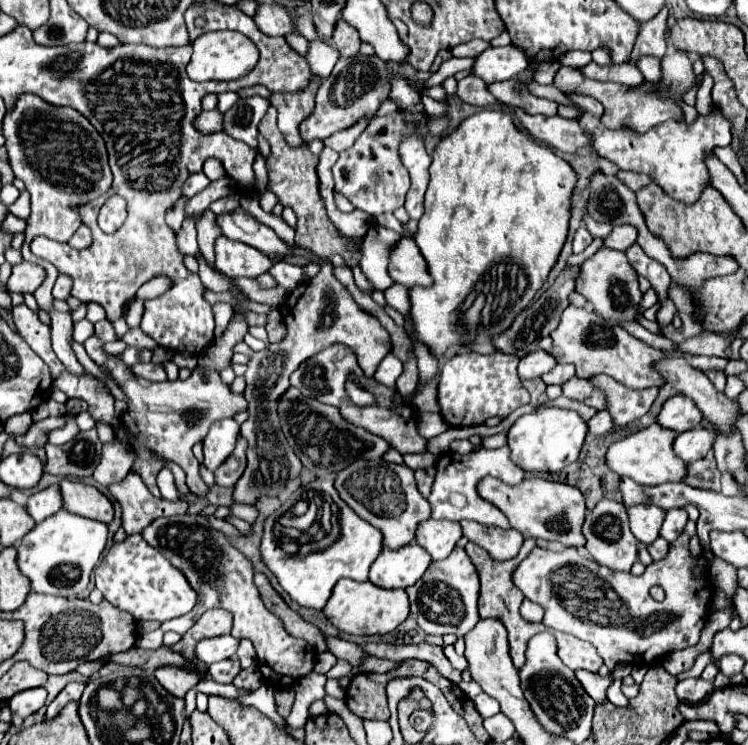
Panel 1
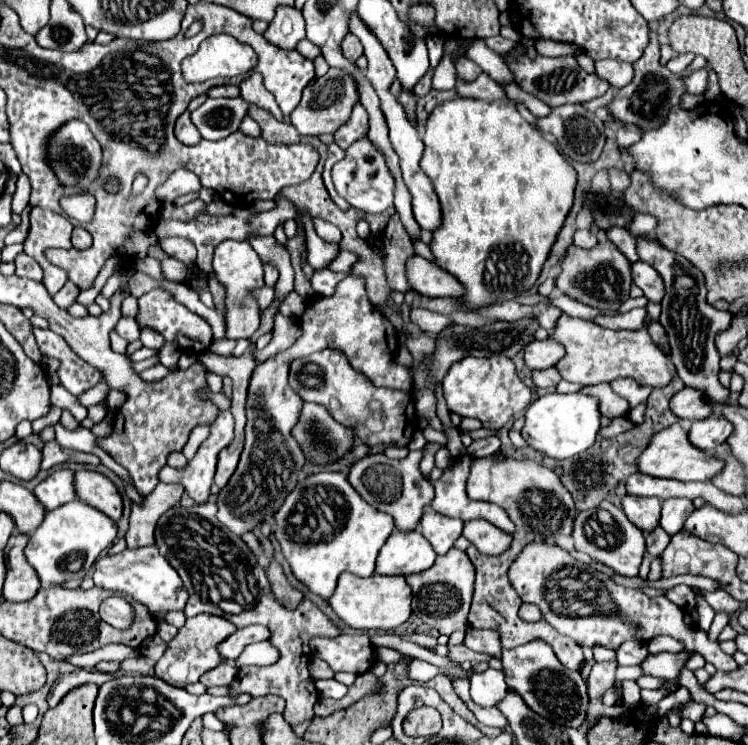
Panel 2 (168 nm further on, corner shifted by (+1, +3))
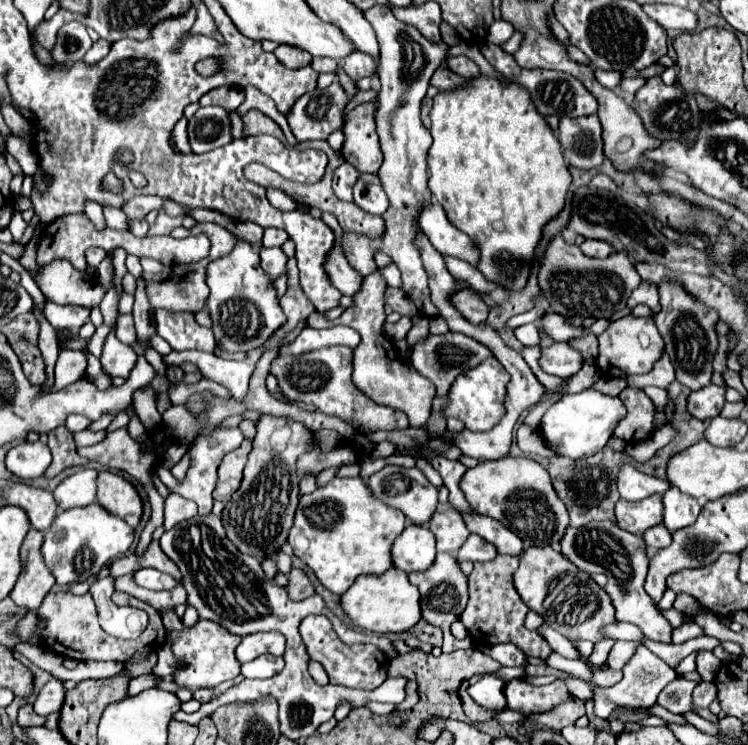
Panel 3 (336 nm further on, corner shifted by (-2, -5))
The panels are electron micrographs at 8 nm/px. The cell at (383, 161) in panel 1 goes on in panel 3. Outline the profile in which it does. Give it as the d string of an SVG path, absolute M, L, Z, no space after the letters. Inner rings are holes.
M361 172L359 180L353 184L353 202L373 216L383 216L383 212L389 208L387 194L383 192L381 180L377 174Z

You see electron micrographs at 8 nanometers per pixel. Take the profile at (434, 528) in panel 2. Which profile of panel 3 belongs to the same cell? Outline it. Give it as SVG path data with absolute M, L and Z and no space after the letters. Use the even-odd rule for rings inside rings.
M453 508L435 512L433 518L429 520L429 528L437 538L437 552L447 552L453 556L455 552L459 552L459 548L471 534L459 512L455 512Z

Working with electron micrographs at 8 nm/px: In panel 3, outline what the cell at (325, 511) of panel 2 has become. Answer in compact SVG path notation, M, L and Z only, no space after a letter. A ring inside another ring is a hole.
M335 476L325 486L299 498L295 522L291 526L287 542L293 554L303 560L317 580L333 594L341 596L357 576L361 574L383 574L391 568L391 546L393 540L405 528L403 512L379 504L373 498L361 476L339 478Z

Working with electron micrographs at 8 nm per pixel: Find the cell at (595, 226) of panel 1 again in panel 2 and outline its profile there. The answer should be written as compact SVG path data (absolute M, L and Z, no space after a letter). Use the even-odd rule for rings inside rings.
M612 228L612 232L606 232L608 240L614 242L622 252L624 256L630 260L630 262L638 262L638 254L636 254L636 238L630 234L630 232L624 232L622 228Z

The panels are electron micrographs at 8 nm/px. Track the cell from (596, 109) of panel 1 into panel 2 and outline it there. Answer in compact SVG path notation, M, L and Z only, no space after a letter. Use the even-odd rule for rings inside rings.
M650 32L650 44L644 50L644 56L634 62L634 80L622 90L618 90L614 100L606 106L606 112L612 118L618 118L620 122L636 124L642 130L650 130L664 124L668 112L680 106L680 100L684 94L686 94L686 86L682 84L682 80L670 70L664 70L664 66L660 64L658 38L656 38L656 32Z

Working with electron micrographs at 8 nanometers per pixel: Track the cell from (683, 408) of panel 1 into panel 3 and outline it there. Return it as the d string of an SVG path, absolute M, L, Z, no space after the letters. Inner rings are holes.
M709 384L697 392L691 392L687 400L687 412L697 420L713 420L725 406L725 388Z

